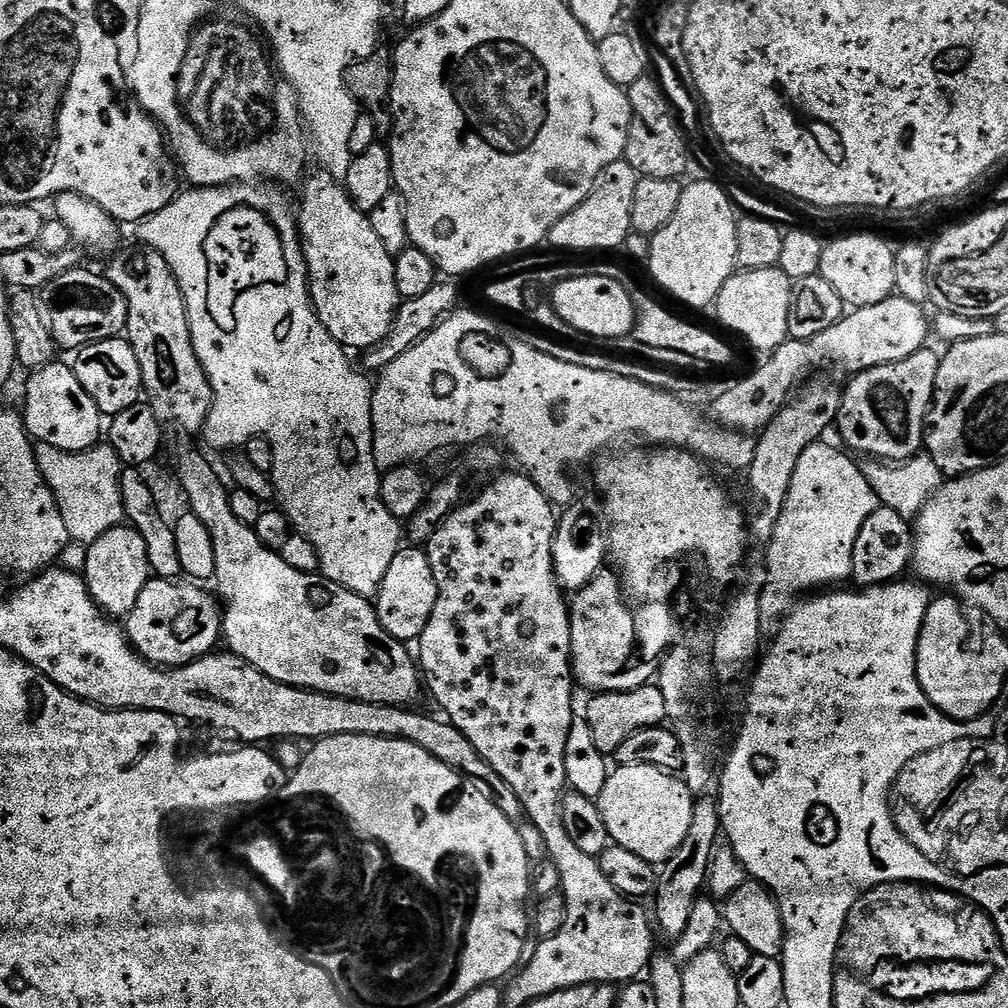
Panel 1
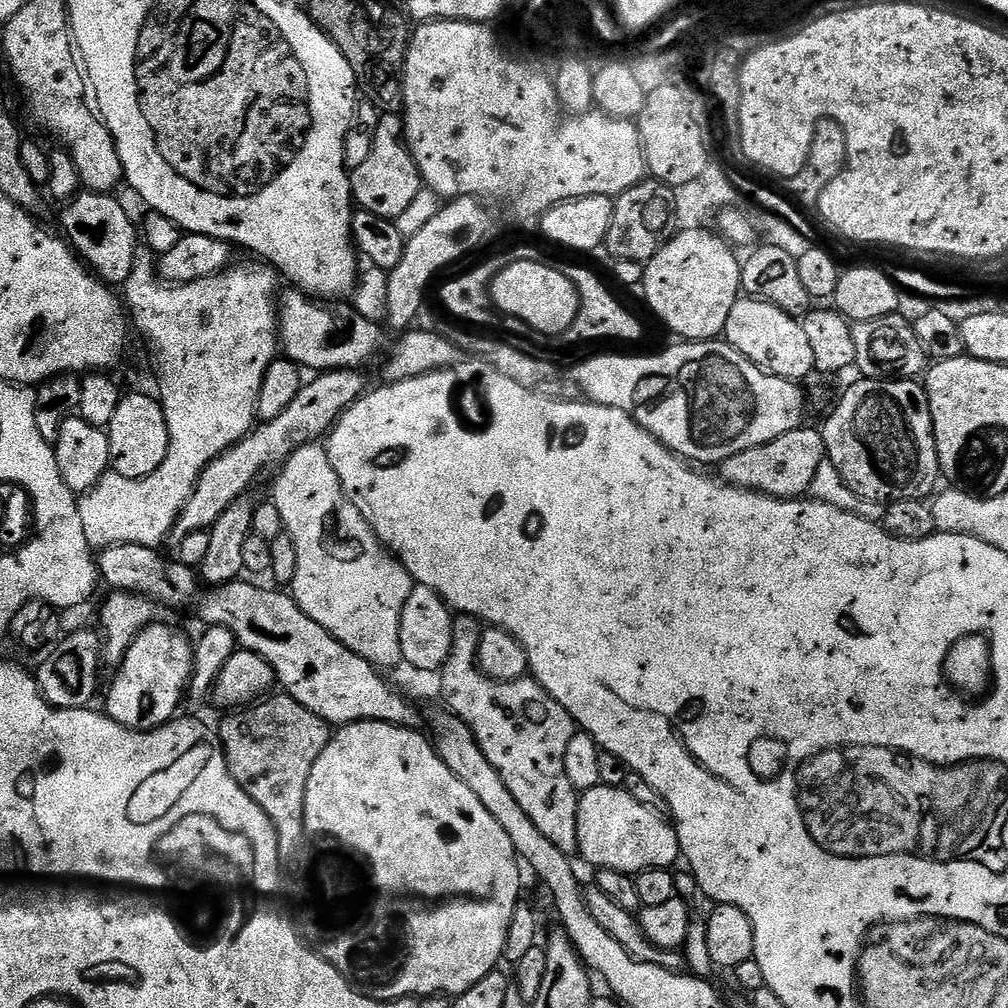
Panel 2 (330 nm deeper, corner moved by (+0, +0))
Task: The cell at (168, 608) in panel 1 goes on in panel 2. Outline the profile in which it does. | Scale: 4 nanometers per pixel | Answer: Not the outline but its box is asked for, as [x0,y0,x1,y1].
[106,622,194,732]

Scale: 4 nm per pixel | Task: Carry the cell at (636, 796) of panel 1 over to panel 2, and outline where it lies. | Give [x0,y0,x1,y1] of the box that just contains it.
[578,783,681,874]

